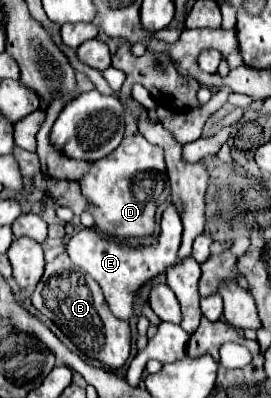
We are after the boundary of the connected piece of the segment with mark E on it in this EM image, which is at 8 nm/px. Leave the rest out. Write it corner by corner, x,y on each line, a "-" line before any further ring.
170,204
162,212
160,232
152,240
152,244
134,248
126,242
118,242
110,236
102,236
94,228
82,228
80,232
74,232
74,236
70,238
68,256
74,262
74,266
86,270
102,286
102,292
106,296
106,302
108,302
112,314
118,316
120,320
130,320
134,316
134,302
136,302
138,290
146,282
154,280
156,276
166,274
166,270
176,264
180,240
182,240
182,220
180,220
180,214
176,212
176,208

